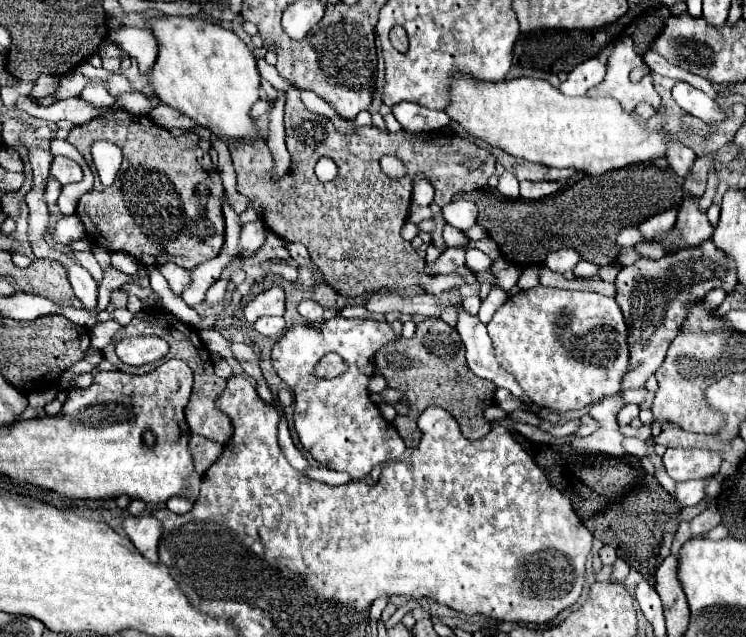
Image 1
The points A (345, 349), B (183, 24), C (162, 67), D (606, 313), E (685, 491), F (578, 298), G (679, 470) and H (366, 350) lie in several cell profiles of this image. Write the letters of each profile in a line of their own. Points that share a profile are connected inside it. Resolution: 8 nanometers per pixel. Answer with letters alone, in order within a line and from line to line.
A H
B C
D F
E
G

